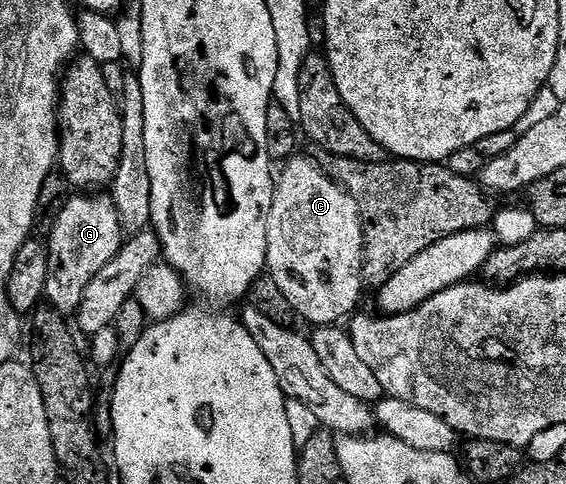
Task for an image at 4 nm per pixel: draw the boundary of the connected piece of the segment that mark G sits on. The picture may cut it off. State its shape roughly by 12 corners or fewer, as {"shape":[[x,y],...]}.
{"shape":[[73,195],[47,236],[44,300],[73,315],[121,249],[109,195]]}

